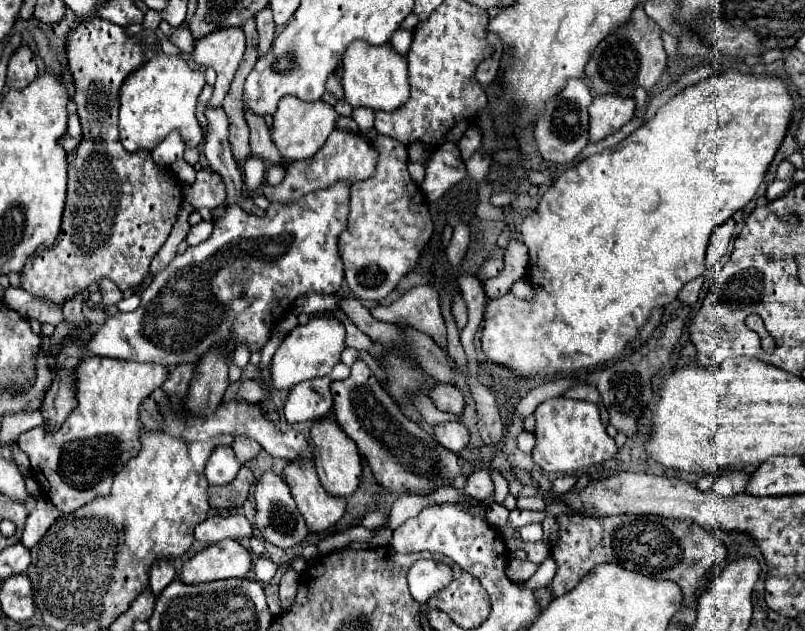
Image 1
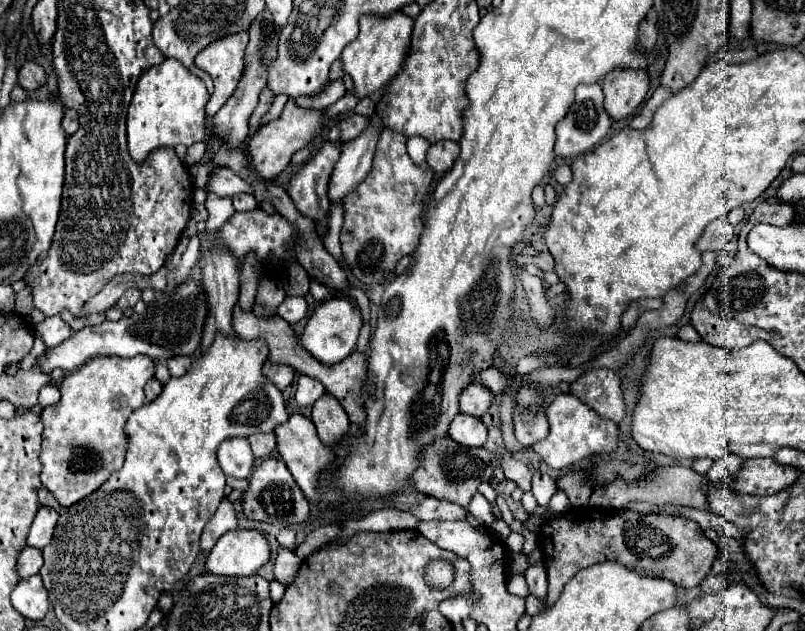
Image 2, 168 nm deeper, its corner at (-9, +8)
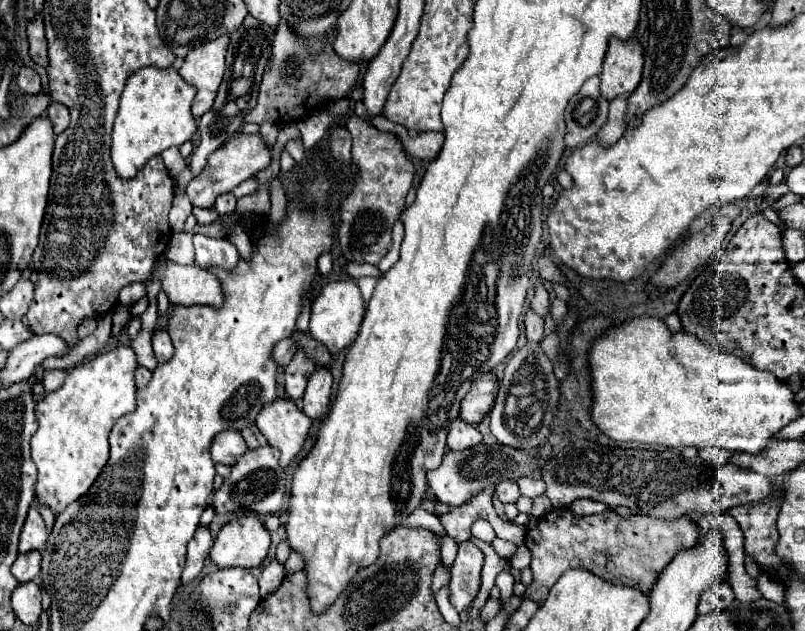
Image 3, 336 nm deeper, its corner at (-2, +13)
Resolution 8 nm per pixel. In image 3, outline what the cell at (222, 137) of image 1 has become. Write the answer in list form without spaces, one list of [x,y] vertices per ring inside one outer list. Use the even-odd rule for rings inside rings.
[[[225,193],[225,195],[217,197],[217,201],[215,201],[215,211],[217,211],[219,215],[233,213],[235,207],[237,207],[237,199],[233,197],[233,193]]]

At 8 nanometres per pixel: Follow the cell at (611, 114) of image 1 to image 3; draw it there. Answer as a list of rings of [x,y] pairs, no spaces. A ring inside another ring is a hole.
[[[611,39],[601,71],[601,95],[613,101],[619,95],[629,95],[641,81],[643,49],[637,41]]]

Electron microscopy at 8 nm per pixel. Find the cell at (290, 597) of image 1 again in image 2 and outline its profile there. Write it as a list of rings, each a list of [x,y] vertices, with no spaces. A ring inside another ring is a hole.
[[[280,548],[274,562],[274,578],[278,582],[292,582],[296,572],[300,570],[302,560],[288,548]]]

